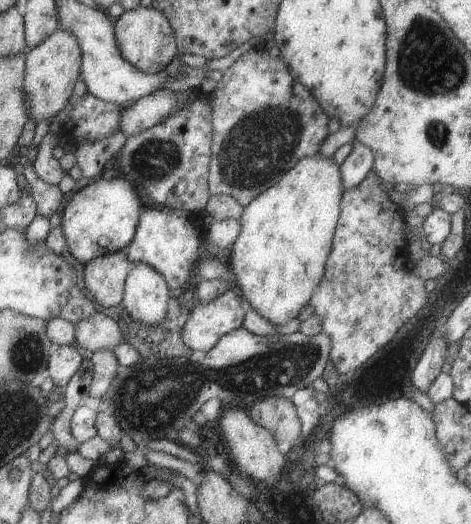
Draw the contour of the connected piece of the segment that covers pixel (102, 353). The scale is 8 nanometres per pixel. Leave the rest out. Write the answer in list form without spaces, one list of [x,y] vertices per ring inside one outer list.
[[[97,349],[88,358],[92,363],[92,378],[88,389],[88,396],[101,399],[106,396],[113,375],[117,375],[117,360],[109,349]]]

